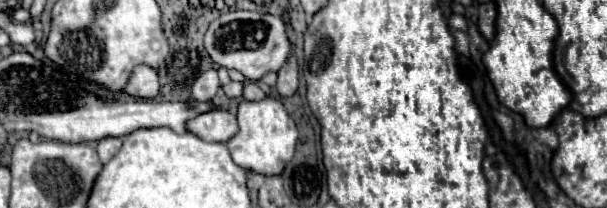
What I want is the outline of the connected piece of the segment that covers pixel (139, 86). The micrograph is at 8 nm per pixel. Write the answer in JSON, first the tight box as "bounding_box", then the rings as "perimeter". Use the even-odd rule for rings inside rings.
{"bounding_box":[124,65,160,99],"perimeter":[[[136,65],[132,69],[132,75],[130,75],[126,87],[124,87],[124,91],[128,95],[142,97],[142,99],[156,97],[158,95],[158,89],[160,89],[158,73],[150,65]]]}

